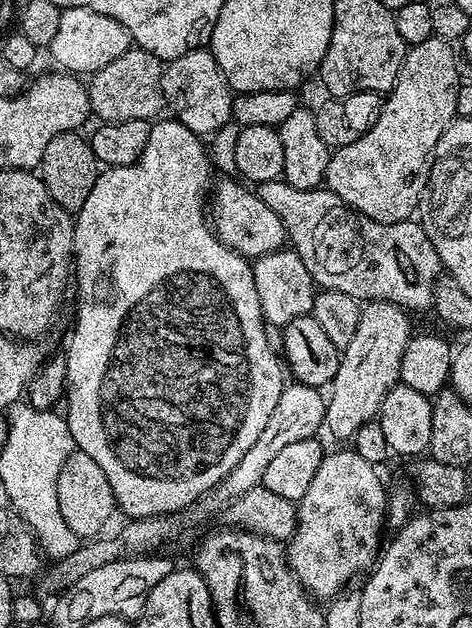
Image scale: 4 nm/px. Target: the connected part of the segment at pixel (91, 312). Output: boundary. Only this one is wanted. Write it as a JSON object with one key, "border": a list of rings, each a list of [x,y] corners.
{"border":[[[177,119],[162,120],[155,120],[151,124],[148,143],[136,163],[115,169],[106,167],[99,172],[84,207],[80,207],[74,217],[73,268],[76,270],[76,281],[78,277],[78,318],[74,321],[70,342],[64,350],[64,416],[72,431],[76,448],[96,459],[97,465],[104,470],[104,475],[108,475],[115,506],[121,512],[123,509],[127,513],[125,516],[130,519],[181,514],[210,489],[217,487],[228,475],[228,471],[232,471],[232,467],[236,467],[236,463],[244,459],[244,451],[248,451],[248,447],[252,447],[252,443],[260,439],[260,431],[264,431],[284,388],[284,365],[279,354],[270,350],[270,341],[266,338],[268,326],[262,316],[260,295],[256,295],[251,262],[226,246],[214,234],[208,220],[206,208],[212,180],[210,181],[210,157],[202,142],[205,140],[184,127]]]}

